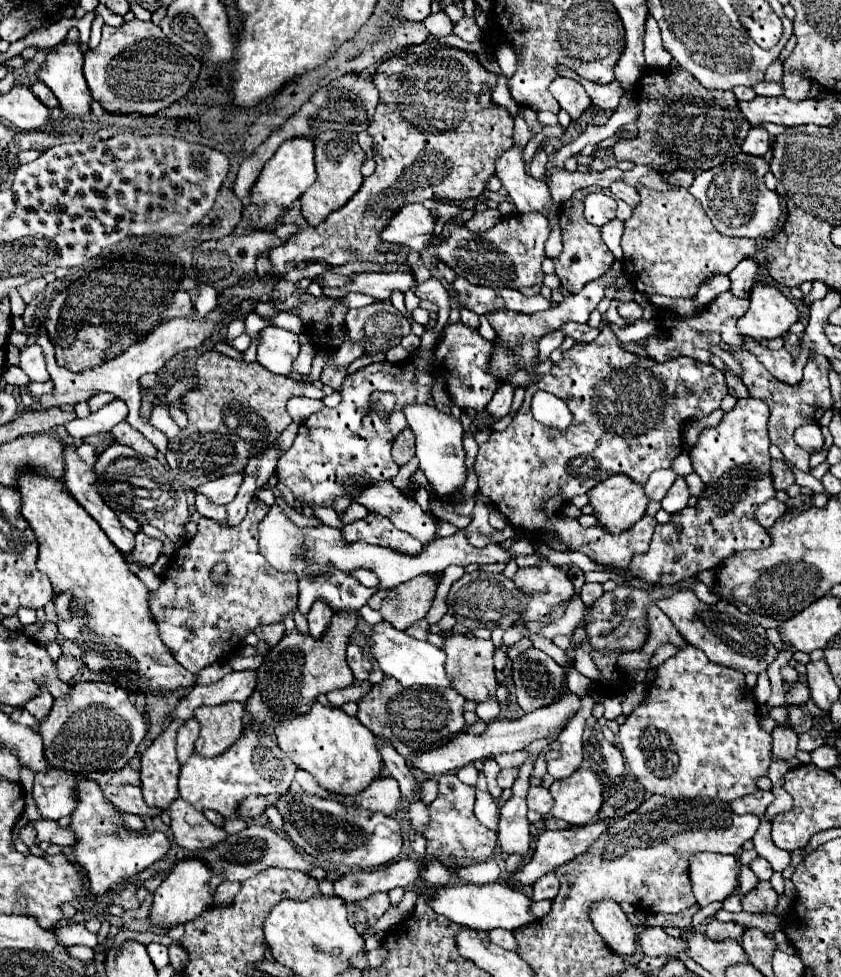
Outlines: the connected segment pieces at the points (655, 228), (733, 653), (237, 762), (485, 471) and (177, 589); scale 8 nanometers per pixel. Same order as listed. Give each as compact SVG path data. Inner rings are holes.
M678 170L668 174L668 178L680 188L666 192L654 192L646 186L636 188L640 204L624 222L626 230L622 236L624 278L646 296L662 294L670 298L694 298L704 280L716 272L728 274L740 260L754 256L756 240L728 238L712 226L702 204L688 192L694 172Z
M684 590L684 592L674 592L672 596L664 596L656 600L656 604L672 620L672 624L678 628L682 638L688 644L704 650L704 654L716 664L736 668L738 672L744 672L744 674L748 672L760 674L768 670L768 666L776 660L780 652L766 638L766 630L754 618L740 612L730 602L718 600L716 604L704 604L702 600L696 598L692 590Z
M246 722L242 736L234 744L234 748L230 748L228 752L222 752L220 756L214 756L214 758L202 758L200 754L192 752L188 762L182 766L178 786L180 786L180 796L186 802L190 802L196 810L202 812L210 808L220 812L228 820L228 826L226 826L228 834L234 834L242 830L240 828L242 822L236 818L238 800L242 800L252 792L287 794L294 782L296 770L298 770L296 764L292 764L292 760L284 756L284 752L280 750L280 746L272 736L268 736L266 732L256 732L256 728L252 728L252 724Z
M604 326L596 340L584 344L576 342L570 350L564 352L564 358L550 368L550 372L536 384L526 388L524 406L512 418L510 426L504 432L492 432L490 440L480 446L474 470L478 474L478 490L488 496L498 512L502 512L514 528L522 528L542 538L548 528L558 532L560 542L568 542L572 550L588 554L588 558L600 564L612 564L616 568L628 568L630 560L636 554L644 554L650 546L652 532L658 524L654 517L643 516L630 530L622 534L610 534L602 526L582 528L578 520L564 518L558 512L564 502L570 502L576 494L586 494L600 480L626 474L636 484L644 484L654 470L670 468L672 460L682 450L682 430L690 420L700 420L720 408L722 398L726 396L726 378L712 364L700 364L688 356L678 356L664 364L656 364L652 358L638 358L632 352L626 352L614 332ZM538 390L546 390L562 400L568 400L568 406L574 406L574 424L568 430L546 428L536 422L530 410L530 400Z
M252 500L246 518L234 528L222 528L208 518L200 518L196 538L188 540L180 548L180 554L170 562L170 568L162 578L162 586L150 592L150 610L158 624L160 638L164 638L164 644L172 656L192 674L198 674L202 668L222 660L226 654L236 652L244 636L254 632L256 626L282 622L282 614L292 614L296 610L298 576L276 572L276 568L272 568L258 552L258 524L266 514L268 506L262 500ZM216 562L224 562L230 568L226 584L214 584L210 580L210 568Z

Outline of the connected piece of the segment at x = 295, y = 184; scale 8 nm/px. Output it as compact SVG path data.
M294 138L282 144L276 154L264 164L256 184L250 190L250 202L260 208L258 222L252 222L256 230L274 224L316 180L314 170L314 142L308 138Z

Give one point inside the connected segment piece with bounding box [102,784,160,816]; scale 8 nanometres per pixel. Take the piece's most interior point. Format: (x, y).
(129, 798)

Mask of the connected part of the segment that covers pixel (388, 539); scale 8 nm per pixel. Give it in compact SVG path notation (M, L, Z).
M368 514L362 520L346 524L342 528L342 536L348 542L366 540L370 544L386 546L404 554L418 554L422 550L422 544L416 538L408 536L406 532L400 532L388 518L380 514Z

